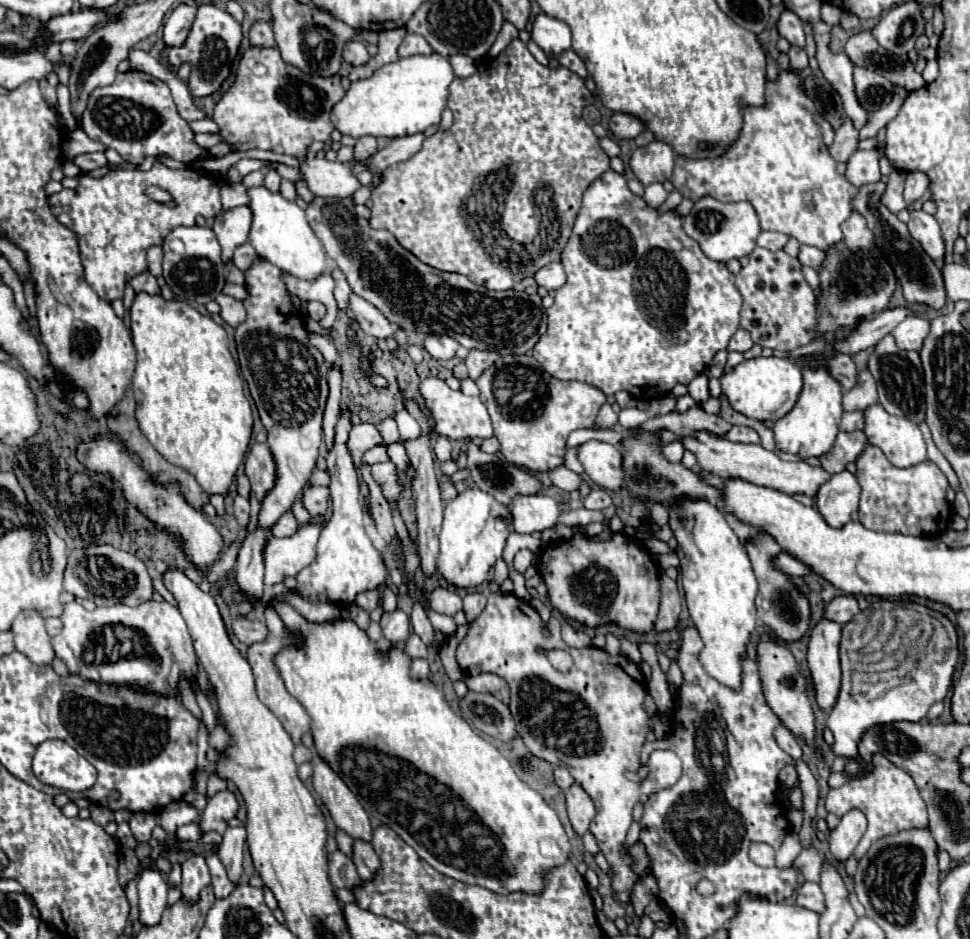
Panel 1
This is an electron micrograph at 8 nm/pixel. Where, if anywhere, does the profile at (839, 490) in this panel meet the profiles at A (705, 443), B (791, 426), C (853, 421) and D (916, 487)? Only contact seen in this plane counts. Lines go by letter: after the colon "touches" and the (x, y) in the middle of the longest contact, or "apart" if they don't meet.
A: touches (822, 484)
B: apart
C: apart
D: touches (859, 494)

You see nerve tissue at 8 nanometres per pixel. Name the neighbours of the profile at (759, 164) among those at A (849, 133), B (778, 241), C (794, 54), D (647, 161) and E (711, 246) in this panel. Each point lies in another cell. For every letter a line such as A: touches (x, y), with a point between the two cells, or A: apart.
A: touches (828, 149)
B: touches (777, 231)
C: touches (789, 63)
D: touches (673, 167)
E: touches (735, 201)

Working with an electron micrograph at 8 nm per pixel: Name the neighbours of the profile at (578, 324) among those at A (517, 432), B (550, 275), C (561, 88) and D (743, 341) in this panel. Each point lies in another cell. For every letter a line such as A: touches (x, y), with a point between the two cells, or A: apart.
A: touches (566, 379)
B: touches (565, 275)
C: touches (578, 212)
D: touches (730, 338)

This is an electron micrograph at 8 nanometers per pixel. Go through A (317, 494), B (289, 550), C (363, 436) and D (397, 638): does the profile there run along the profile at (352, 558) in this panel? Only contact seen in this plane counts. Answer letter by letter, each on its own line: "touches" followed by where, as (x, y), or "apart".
A: touches (329, 492)
B: touches (314, 552)
C: touches (348, 449)
D: apart

